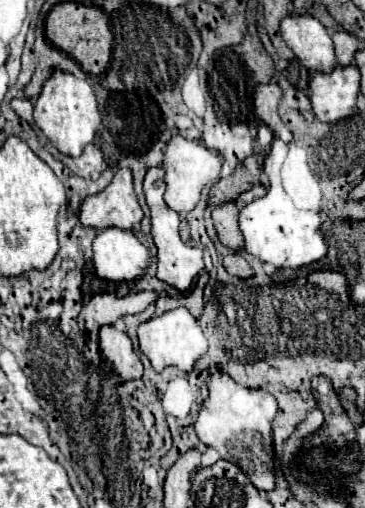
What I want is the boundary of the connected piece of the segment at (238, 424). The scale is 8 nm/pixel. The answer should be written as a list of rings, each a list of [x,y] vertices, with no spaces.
[[[211,368],[211,376],[207,378],[209,396],[199,410],[199,418],[195,422],[195,432],[205,446],[211,446],[219,452],[223,460],[235,462],[245,476],[253,482],[257,490],[273,490],[273,440],[271,440],[271,422],[277,414],[277,402],[271,394],[263,390],[247,390],[221,374],[217,368]]]

